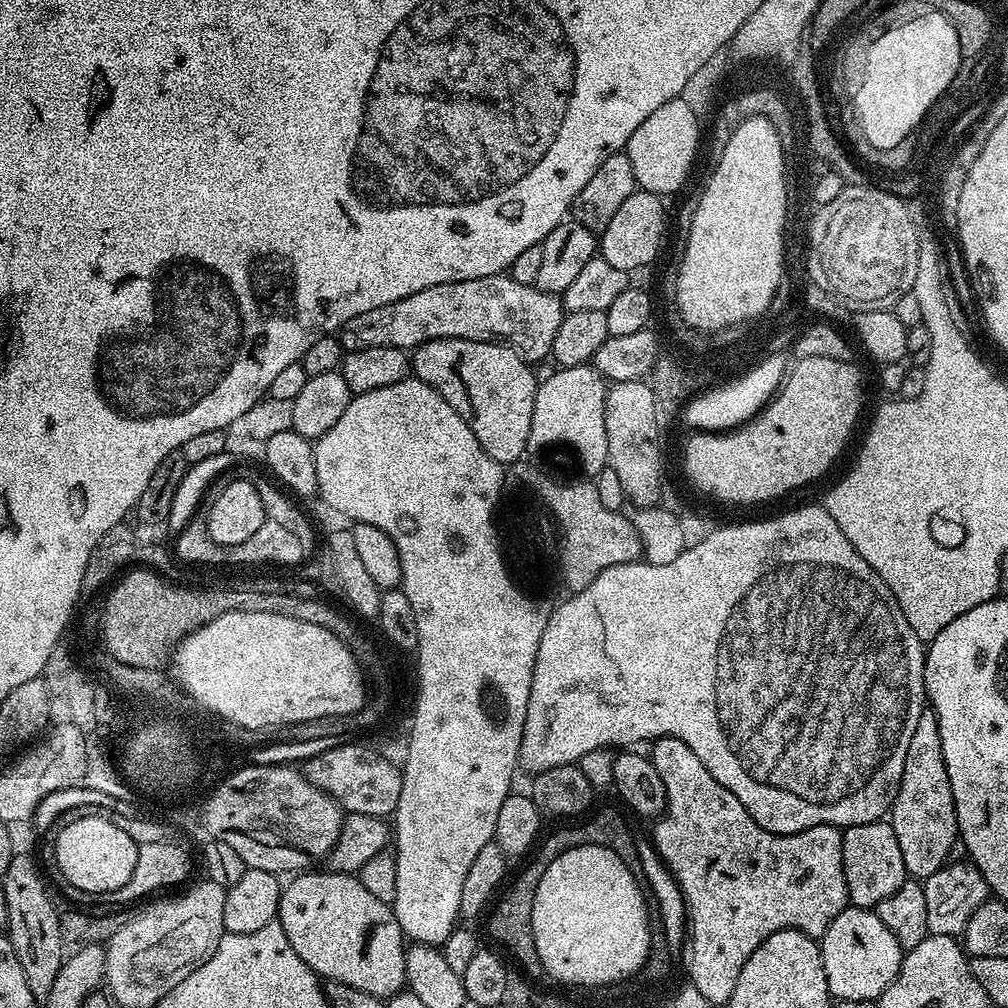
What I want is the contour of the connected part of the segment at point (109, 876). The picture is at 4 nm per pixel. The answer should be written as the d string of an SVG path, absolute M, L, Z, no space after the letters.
M81 818L78 821L71 822L66 826L63 832L57 836L56 854L58 870L66 876L66 882L76 886L78 890L96 892L96 891L114 891L118 886L126 886L130 882L130 874L134 874L134 862L138 862L138 850L140 845L136 844L134 838L130 838L121 827L116 826L114 822L108 822L104 818Z

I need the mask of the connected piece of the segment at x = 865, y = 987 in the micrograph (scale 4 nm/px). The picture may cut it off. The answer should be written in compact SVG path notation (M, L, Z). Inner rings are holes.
M849 906L844 908L830 922L819 941L822 962L826 970L828 990L836 1000L874 1000L894 982L900 969L902 950L898 946L898 938L882 926L875 911L867 908Z

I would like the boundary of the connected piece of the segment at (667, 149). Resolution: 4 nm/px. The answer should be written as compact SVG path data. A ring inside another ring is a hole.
M677 98L658 106L634 134L630 134L626 149L630 166L634 166L634 178L645 192L655 192L661 198L668 198L671 192L683 189L688 182L684 178L684 168L692 160L692 148L696 148L699 133L698 121L688 108L684 108L684 98Z

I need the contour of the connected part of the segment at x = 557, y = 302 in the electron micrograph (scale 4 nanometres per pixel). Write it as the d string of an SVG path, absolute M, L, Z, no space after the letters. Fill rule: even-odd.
M511 275L487 276L463 280L453 284L430 286L426 290L418 290L418 294L410 294L406 298L398 298L398 302L390 302L386 306L378 306L378 310L370 310L366 314L358 314L350 322L339 329L338 339L345 353L370 346L391 346L415 350L418 345L438 338L466 338L491 344L507 344L523 360L537 362L547 357L554 346L554 334L558 334L558 326L562 326L565 318L561 297L554 292L543 292L531 284L514 282Z

